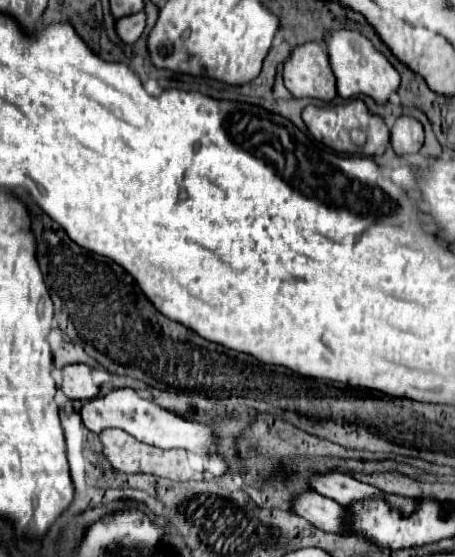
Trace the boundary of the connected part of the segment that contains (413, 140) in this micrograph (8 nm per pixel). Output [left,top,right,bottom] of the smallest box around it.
[391,115,423,155]

